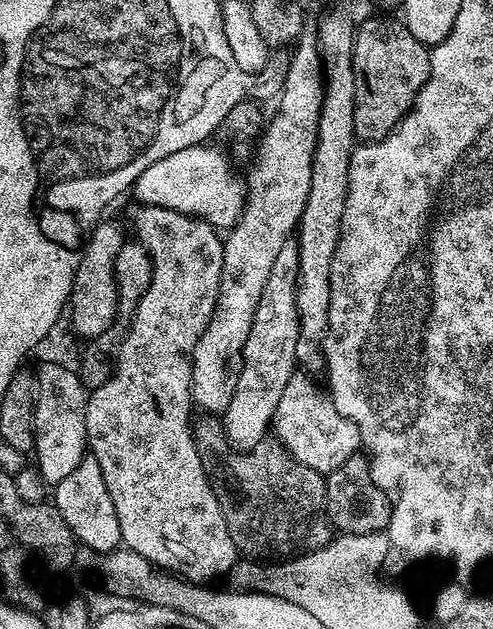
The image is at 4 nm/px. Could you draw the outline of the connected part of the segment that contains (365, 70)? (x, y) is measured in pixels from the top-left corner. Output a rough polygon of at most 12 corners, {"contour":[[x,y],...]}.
{"contour":[[393,18],[353,35],[354,135],[381,142],[413,108],[430,47]]}

